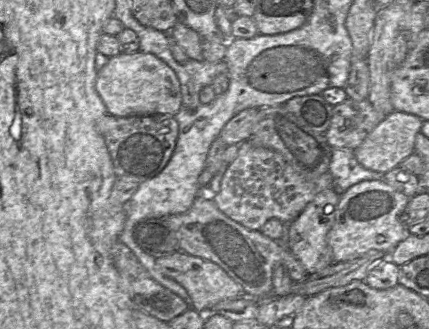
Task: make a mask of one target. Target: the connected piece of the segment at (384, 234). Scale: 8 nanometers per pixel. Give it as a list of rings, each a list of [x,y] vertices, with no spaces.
[[[383,180],[362,181],[351,186],[339,200],[335,222],[327,234],[334,262],[351,261],[376,250],[386,256],[408,235],[408,227],[400,222],[400,215],[410,198]]]

